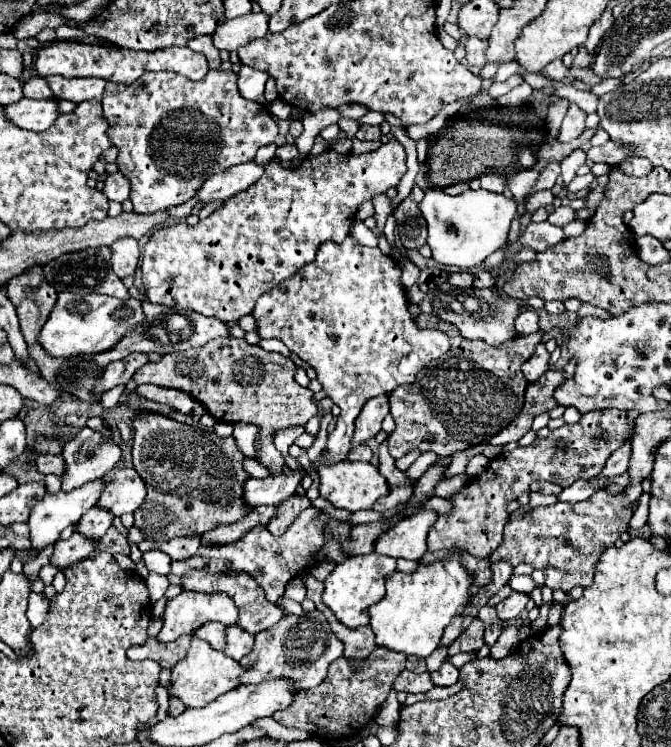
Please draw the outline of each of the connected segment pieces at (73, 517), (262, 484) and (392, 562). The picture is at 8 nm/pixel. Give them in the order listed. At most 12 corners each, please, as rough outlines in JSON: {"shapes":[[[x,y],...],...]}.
{"shapes":[[[107,485],[47,493],[27,521],[33,547],[55,543],[99,501]],[[305,471],[247,479],[243,503],[251,509],[291,497]],[[369,553],[339,563],[323,603],[347,627],[369,623],[396,559]]]}

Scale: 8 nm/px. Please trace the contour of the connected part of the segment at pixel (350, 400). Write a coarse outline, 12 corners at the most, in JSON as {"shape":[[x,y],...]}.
{"shape":[[323,243],[259,297],[281,339],[341,407],[327,455],[347,457],[365,401],[449,351],[419,329],[401,265]]}

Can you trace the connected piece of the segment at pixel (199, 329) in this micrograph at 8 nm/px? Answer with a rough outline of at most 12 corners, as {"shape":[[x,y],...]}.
{"shape":[[195,313],[195,331],[183,349],[205,345],[215,337],[227,337],[231,327],[215,317]]}

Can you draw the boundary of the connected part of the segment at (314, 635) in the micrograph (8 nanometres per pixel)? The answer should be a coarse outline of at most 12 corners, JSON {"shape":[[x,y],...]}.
{"shape":[[317,609],[255,635],[243,683],[319,685],[343,643]]}

